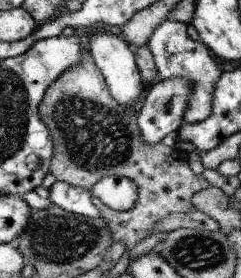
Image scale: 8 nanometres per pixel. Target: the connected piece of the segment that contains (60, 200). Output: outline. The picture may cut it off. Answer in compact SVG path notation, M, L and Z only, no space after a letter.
M55 181L47 190L50 194L50 201L57 207L75 213L75 215L85 215L91 219L104 219L103 215L99 213L99 209L91 201L92 192L63 181Z

